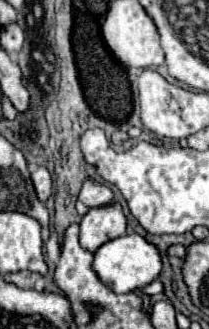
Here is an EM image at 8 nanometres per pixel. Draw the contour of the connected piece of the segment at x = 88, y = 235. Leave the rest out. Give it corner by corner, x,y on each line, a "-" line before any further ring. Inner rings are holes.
113,203
109,207
89,209
89,213
81,221
81,247
95,253
99,245
125,235
125,215
121,211
119,203

